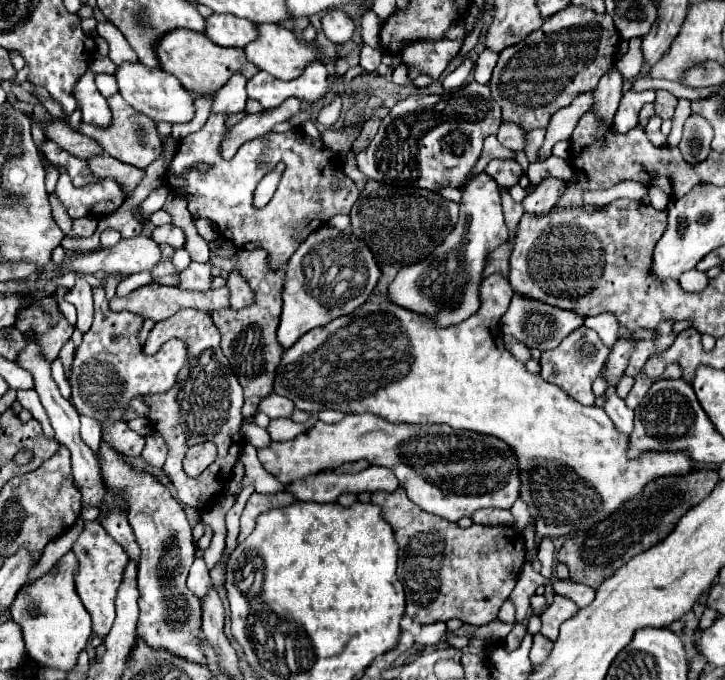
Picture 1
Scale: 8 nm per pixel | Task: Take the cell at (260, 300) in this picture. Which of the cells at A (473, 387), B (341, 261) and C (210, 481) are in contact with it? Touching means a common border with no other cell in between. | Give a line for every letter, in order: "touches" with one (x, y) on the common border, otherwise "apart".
A: touches (275, 369)
B: touches (281, 309)
C: touches (229, 363)

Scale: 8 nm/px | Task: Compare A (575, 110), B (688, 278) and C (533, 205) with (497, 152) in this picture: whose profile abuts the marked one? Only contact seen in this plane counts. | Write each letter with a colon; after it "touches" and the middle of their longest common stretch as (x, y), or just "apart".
A: apart
B: apart
C: apart

